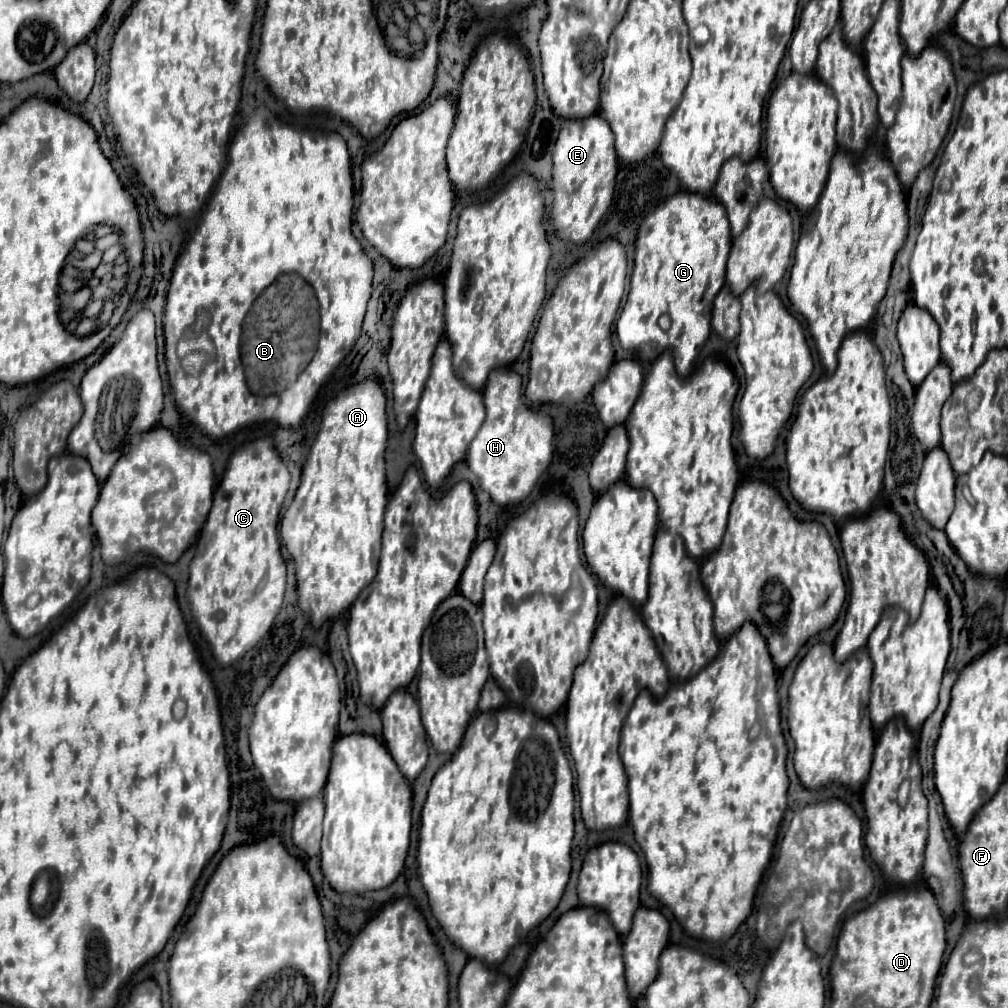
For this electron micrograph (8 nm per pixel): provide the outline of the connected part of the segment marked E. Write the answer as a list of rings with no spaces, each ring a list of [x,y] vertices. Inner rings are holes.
[[[593,114],[581,120],[565,120],[555,142],[553,152],[553,210],[551,220],[557,236],[583,244],[591,238],[593,230],[605,216],[617,174],[617,152],[613,148],[613,132],[601,114]]]

